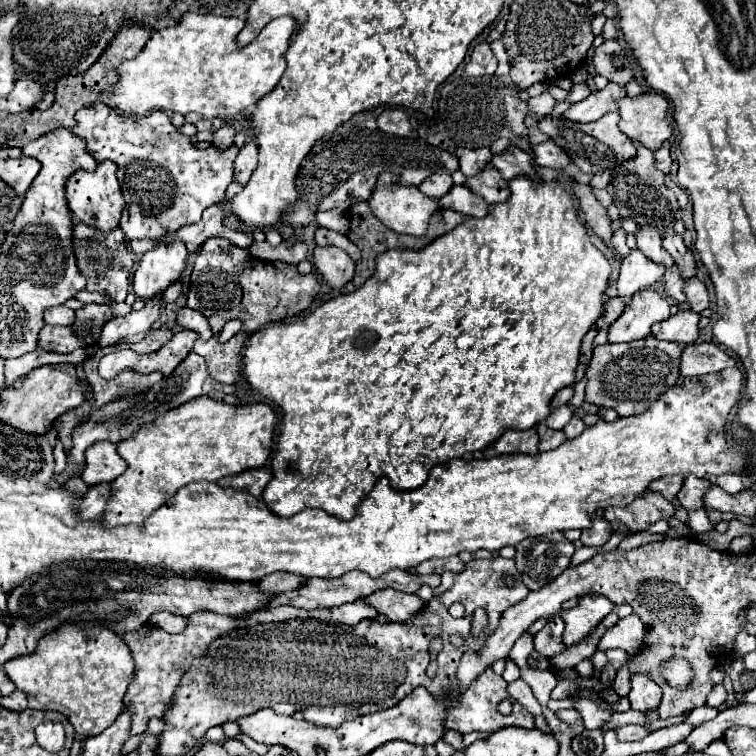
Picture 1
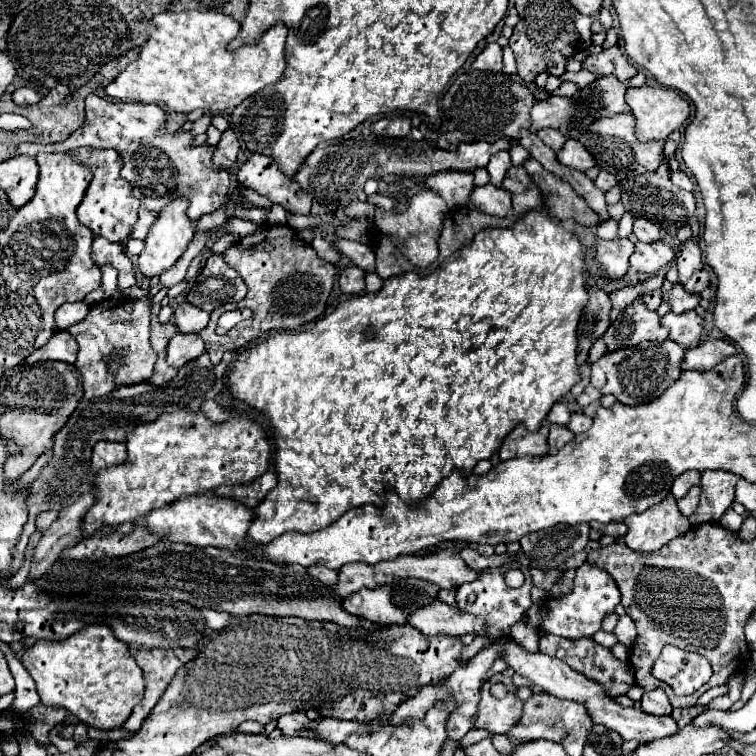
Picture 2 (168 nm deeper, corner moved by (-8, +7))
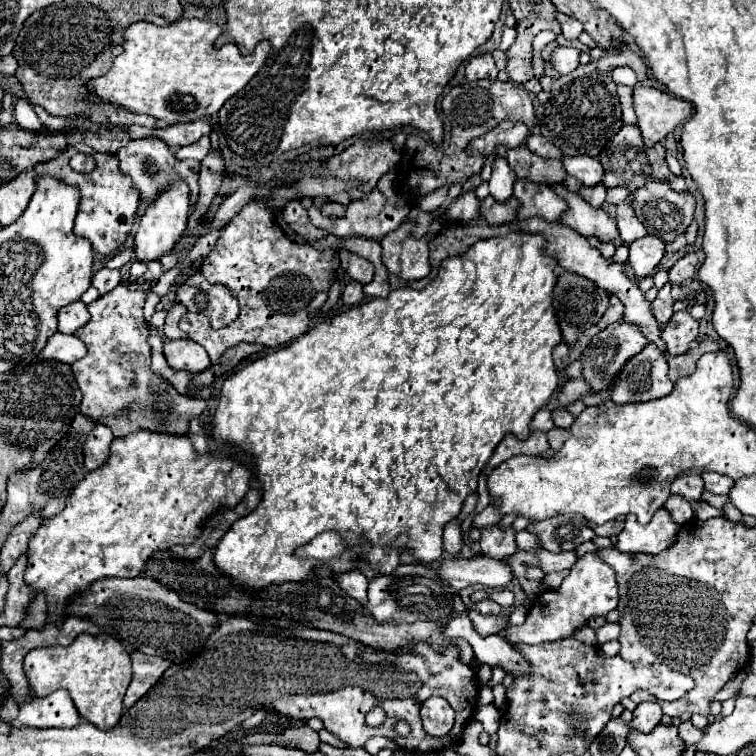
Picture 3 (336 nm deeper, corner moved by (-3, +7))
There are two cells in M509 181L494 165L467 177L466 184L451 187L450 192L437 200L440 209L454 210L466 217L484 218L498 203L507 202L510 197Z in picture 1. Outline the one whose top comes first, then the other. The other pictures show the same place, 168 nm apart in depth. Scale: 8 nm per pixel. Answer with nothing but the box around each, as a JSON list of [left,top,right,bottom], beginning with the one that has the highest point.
[[465,164,511,207],[437,185,491,218]]

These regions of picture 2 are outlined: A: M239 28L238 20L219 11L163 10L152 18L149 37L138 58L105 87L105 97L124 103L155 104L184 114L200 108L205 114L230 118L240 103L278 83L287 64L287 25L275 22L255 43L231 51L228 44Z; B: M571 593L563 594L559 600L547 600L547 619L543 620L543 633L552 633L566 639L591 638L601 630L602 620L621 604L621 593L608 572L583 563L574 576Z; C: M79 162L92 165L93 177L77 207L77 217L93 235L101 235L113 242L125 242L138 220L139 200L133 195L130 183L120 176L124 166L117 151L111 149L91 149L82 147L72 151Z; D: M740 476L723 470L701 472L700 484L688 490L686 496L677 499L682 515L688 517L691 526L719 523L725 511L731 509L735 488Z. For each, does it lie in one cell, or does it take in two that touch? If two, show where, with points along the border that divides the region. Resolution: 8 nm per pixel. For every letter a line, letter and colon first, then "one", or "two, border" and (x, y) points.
A: one
B: one
C: one
D: two, border (700, 484), (701, 494), (698, 506), (689, 517)

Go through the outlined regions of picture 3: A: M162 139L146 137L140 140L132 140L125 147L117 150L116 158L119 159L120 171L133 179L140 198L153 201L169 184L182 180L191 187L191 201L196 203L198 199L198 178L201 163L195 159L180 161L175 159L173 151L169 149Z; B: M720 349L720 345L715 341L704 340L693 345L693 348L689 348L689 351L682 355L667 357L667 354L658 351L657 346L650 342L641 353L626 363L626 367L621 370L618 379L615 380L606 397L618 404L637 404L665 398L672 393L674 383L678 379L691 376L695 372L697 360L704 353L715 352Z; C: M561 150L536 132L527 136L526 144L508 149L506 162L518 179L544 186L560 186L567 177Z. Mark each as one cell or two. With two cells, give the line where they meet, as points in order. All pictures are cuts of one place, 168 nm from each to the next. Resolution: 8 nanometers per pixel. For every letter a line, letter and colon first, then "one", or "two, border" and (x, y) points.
A: one
B: two, border (668, 357), (667, 375), (673, 384)
C: two, border (526, 144), (534, 154), (545, 158), (561, 160)

